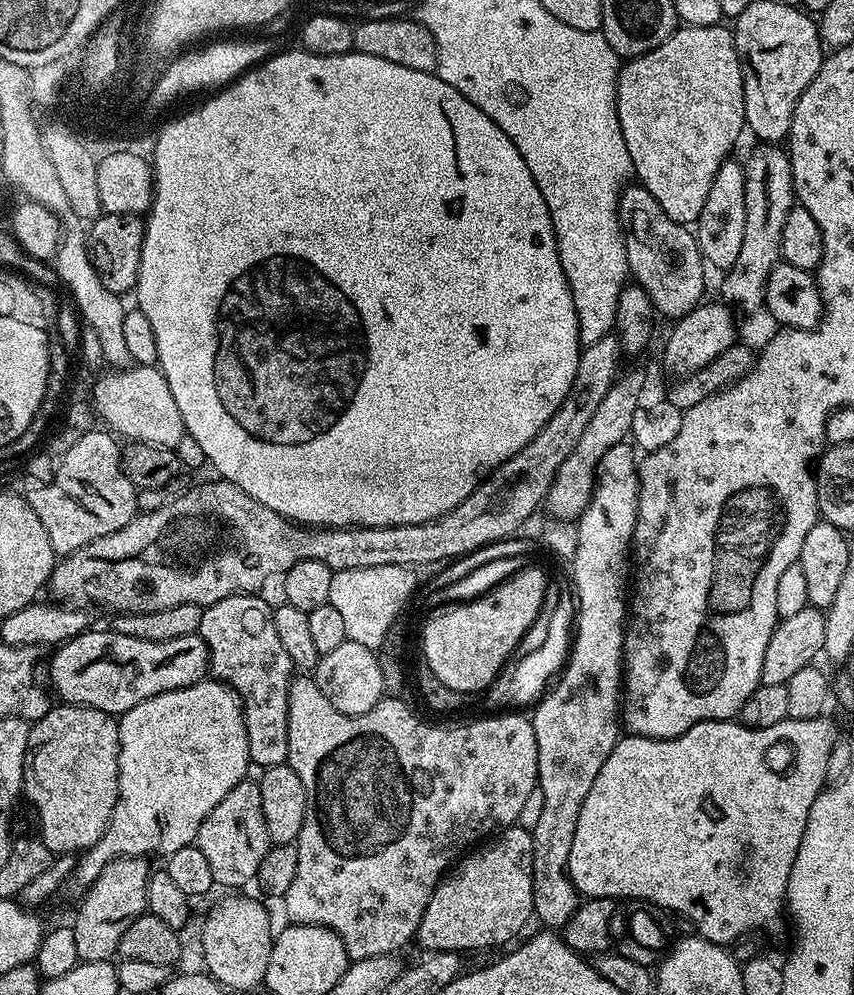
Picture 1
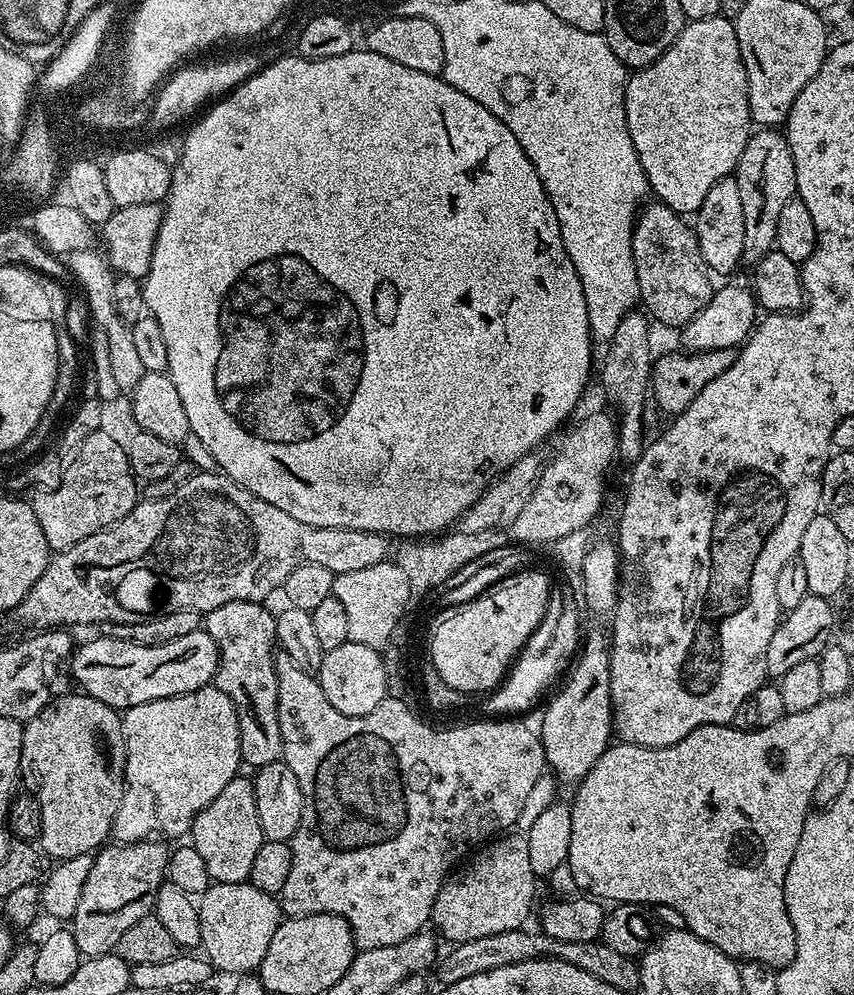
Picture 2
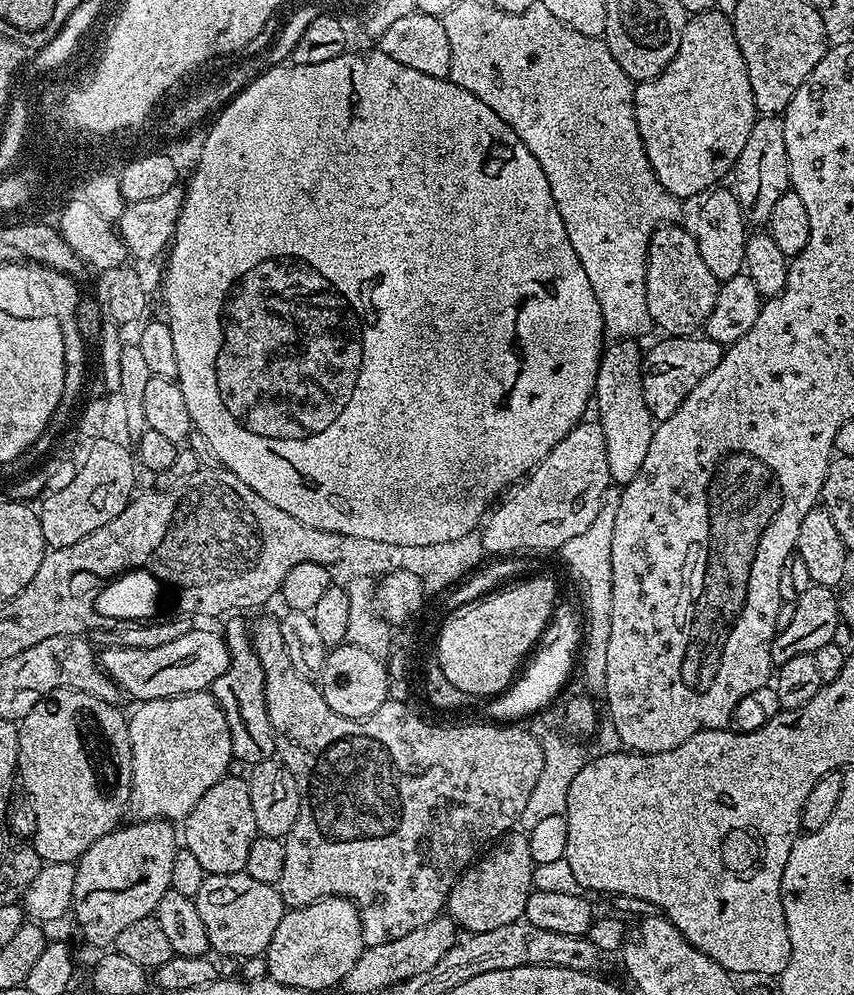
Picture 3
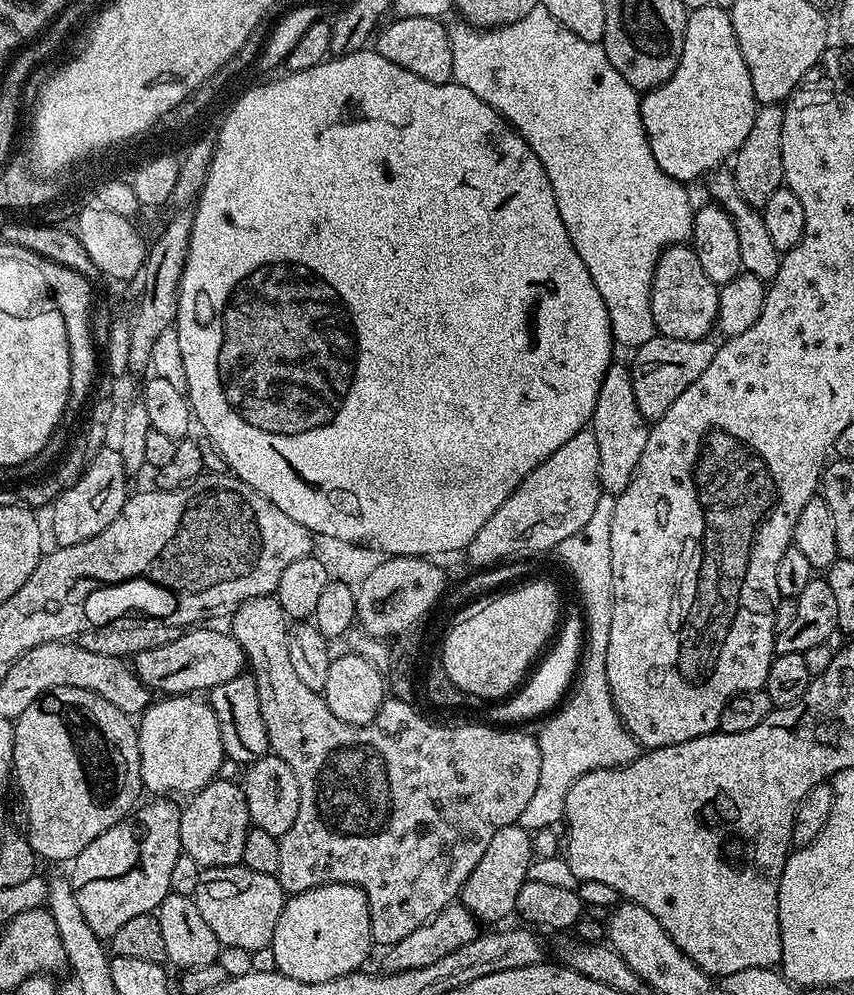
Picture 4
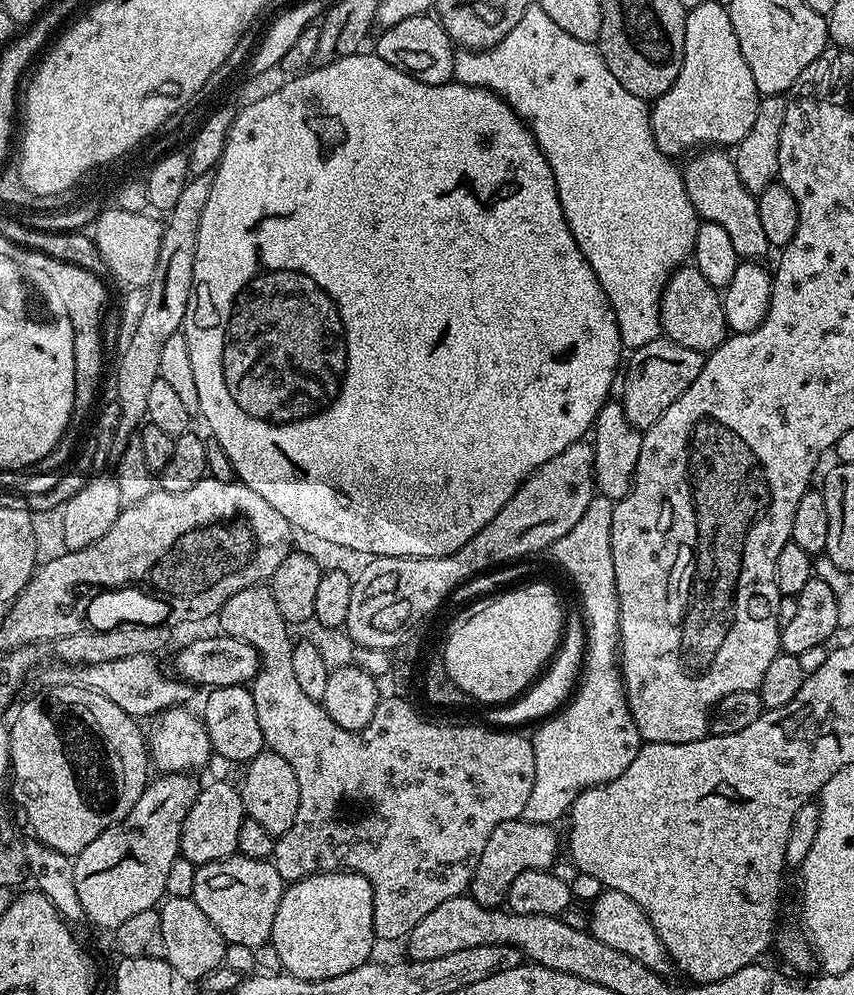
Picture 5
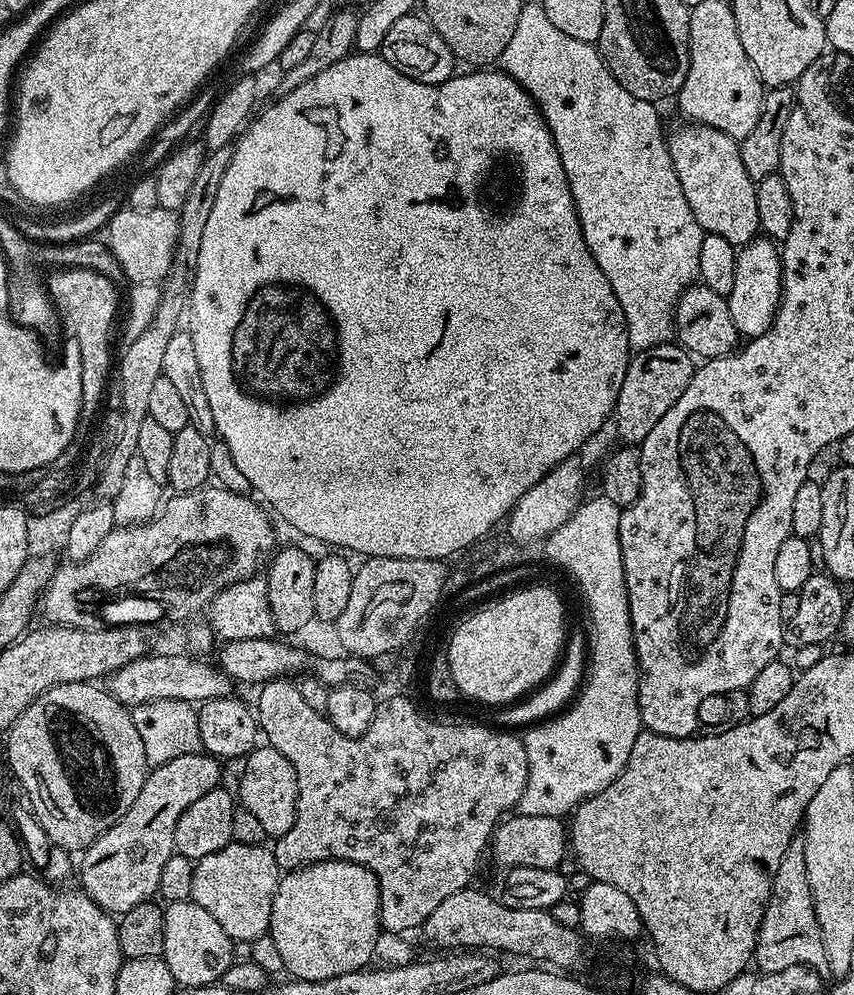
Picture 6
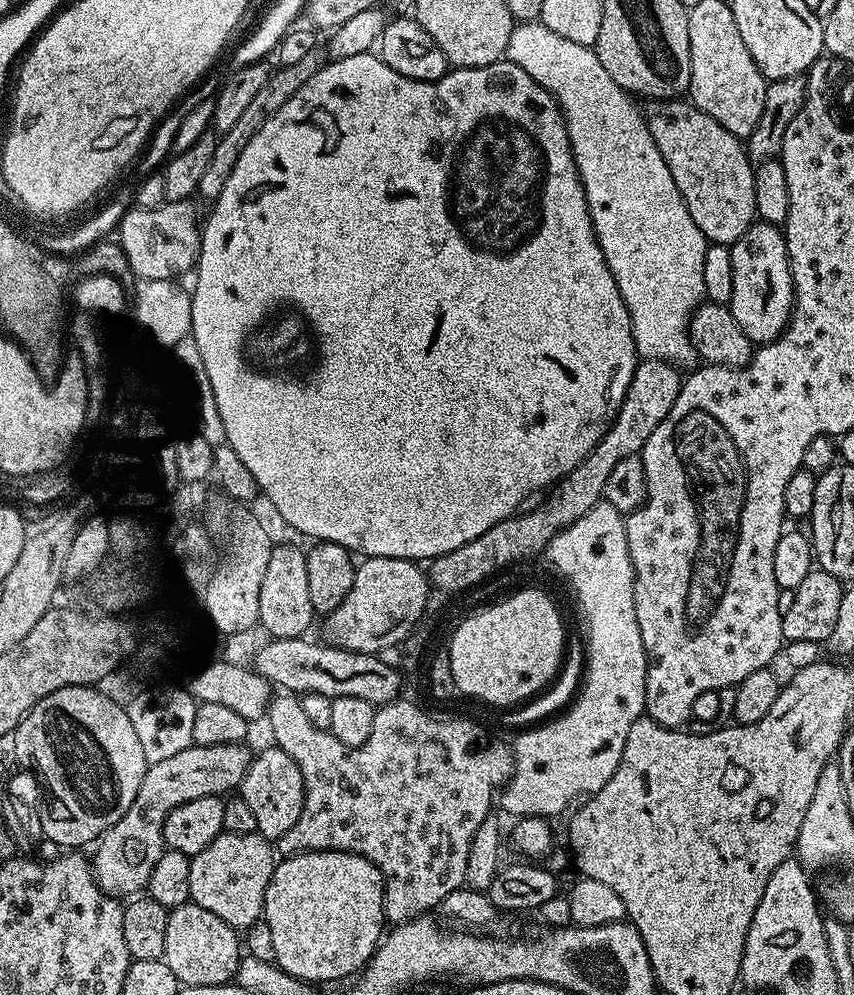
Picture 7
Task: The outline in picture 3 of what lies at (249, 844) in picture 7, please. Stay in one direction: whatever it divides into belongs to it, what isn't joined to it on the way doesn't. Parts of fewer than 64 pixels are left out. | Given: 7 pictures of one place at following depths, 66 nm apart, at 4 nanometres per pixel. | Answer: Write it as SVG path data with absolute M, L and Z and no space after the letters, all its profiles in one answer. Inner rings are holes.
M235 872L234 874L205 875L198 894L194 897L198 906L198 914L202 923L206 925L209 949L217 957L220 956L260 956L263 957L270 946L270 938L274 938L274 930L278 930L278 922L282 922L286 905L280 897L279 887L275 884L258 882L250 878L248 872Z

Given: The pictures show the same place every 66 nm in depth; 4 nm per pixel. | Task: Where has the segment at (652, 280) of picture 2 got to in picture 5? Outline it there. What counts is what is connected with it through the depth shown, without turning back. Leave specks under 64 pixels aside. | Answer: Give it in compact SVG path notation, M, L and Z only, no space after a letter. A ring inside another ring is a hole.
M686 264L677 268L668 280L660 299L660 327L667 339L705 354L727 339L723 299L695 265Z

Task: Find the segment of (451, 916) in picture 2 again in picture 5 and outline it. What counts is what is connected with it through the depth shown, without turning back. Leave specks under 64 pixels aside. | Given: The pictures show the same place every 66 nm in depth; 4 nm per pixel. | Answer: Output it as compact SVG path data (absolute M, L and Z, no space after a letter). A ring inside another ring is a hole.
M507 820L502 822L490 834L486 842L486 850L482 850L482 858L478 858L478 866L472 875L470 894L486 908L495 908L505 903L510 882L518 878L528 868L551 869L557 863L556 851L562 844L556 841L557 829L550 824L535 824L532 820Z

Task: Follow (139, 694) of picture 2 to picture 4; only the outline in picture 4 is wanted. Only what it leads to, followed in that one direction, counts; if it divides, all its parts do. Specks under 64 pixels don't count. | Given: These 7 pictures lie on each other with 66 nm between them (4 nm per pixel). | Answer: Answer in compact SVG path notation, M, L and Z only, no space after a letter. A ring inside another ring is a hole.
M196 626L191 630L181 631L179 638L174 642L166 642L166 646L142 650L134 658L136 677L156 694L204 694L214 686L222 686L222 682L230 682L230 678L241 675L246 668L244 651L231 634L227 631L219 632L212 627L216 626Z

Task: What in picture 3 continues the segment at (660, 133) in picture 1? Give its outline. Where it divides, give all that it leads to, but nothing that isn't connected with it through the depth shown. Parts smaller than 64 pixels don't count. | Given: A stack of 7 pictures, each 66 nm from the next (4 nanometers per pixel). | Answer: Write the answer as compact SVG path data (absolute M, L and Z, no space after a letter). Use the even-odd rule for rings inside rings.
M719 10L695 13L682 30L682 42L670 66L652 80L639 81L632 101L646 158L664 189L671 196L683 198L699 197L717 187L723 181L720 179L731 173L758 118L754 94L750 90L750 74L746 74L746 62L742 58L742 50L738 50L731 19Z

